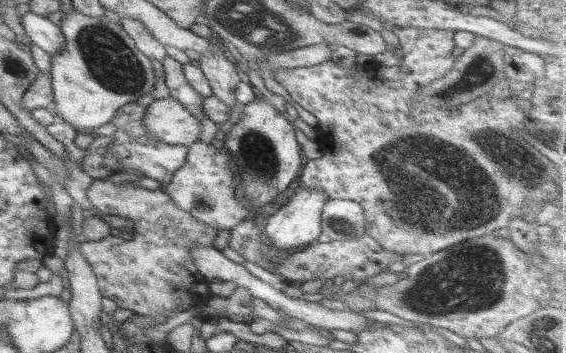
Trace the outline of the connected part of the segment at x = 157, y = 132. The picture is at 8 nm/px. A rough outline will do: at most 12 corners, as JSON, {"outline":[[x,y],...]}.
{"outline":[[168,98],[144,107],[149,136],[171,146],[197,140],[200,124]]}

